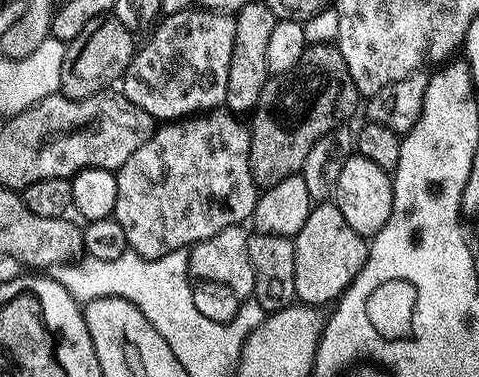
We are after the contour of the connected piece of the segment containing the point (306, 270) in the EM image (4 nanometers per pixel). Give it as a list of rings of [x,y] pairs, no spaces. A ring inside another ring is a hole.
[[[321,201],[293,239],[295,249],[295,293],[305,305],[332,304],[341,298],[353,283],[353,278],[365,268],[369,256],[366,236],[355,233],[339,213],[336,202]]]

